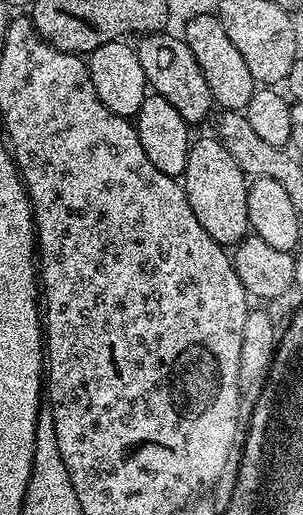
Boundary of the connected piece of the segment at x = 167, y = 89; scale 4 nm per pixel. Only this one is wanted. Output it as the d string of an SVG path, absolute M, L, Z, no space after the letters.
M170 31L147 33L137 38L136 48L147 86L157 96L168 99L168 103L172 103L188 123L204 120L210 109L215 108L208 79L204 79L204 71L200 71L200 63L196 63L196 55L192 55L192 47L188 47L185 39L173 37Z

